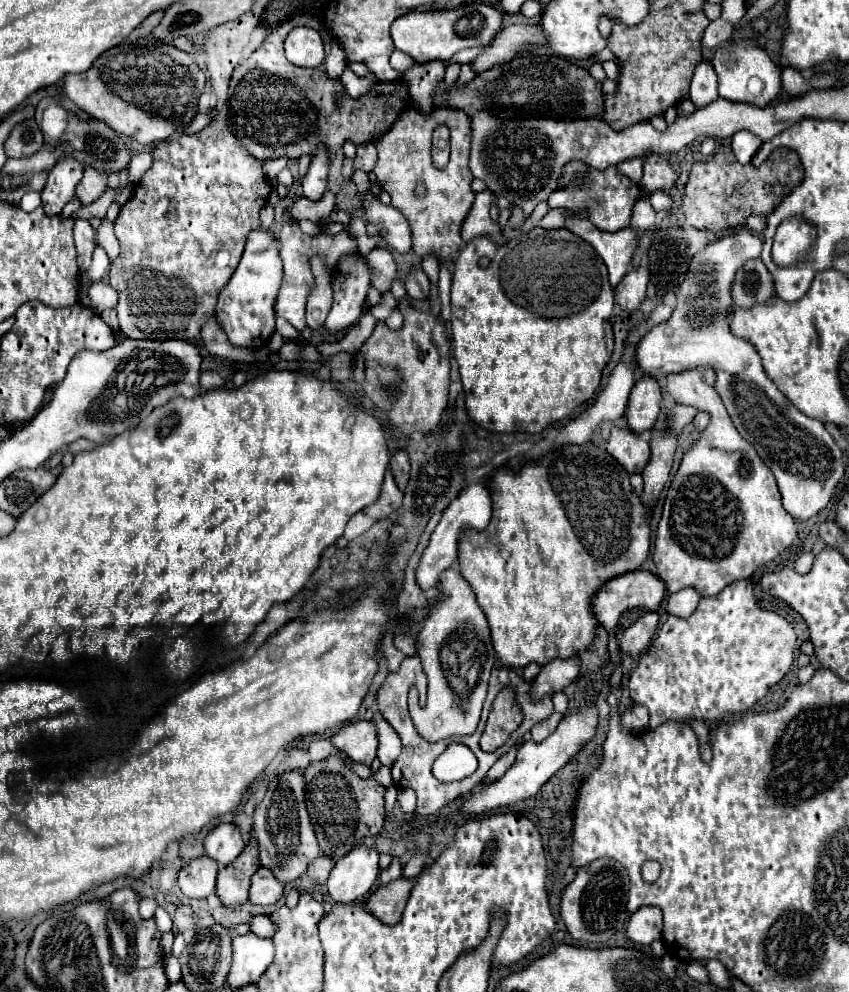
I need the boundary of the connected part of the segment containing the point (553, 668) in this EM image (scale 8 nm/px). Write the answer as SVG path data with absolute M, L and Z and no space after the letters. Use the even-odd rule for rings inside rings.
M552 659L548 665L542 667L534 685L532 685L532 699L540 699L546 693L558 693L566 689L580 673L580 659Z

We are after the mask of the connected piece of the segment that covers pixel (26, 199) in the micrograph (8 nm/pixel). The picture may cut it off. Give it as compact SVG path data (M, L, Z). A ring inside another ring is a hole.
M26 193L24 197L22 197L22 201L20 201L20 209L24 209L24 211L34 211L36 207L40 207L40 193Z

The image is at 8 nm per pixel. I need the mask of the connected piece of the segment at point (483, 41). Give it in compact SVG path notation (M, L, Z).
M470 1L458 9L446 9L446 11L410 11L392 23L390 33L394 47L398 51L410 55L416 61L434 61L434 59L450 59L456 51L466 47L490 45L496 33L502 29L502 21L504 11L486 3Z

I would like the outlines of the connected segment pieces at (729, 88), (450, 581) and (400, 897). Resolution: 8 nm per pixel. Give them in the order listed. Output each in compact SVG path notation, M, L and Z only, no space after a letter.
M734 41L734 43L724 43L712 59L712 67L718 75L718 95L728 101L740 101L740 103L750 103L750 105L768 105L774 101L780 91L780 67L772 63L772 59L766 55L764 49L758 49L750 45L748 41Z
M448 569L448 573L444 573L444 577L438 581L436 601L430 605L424 627L416 637L416 651L428 677L426 707L420 707L413 690L408 695L408 709L416 731L430 743L448 739L452 735L472 735L480 721L496 653L486 615L476 603L472 587L454 569Z
M402 877L390 881L388 885L380 885L376 893L368 897L364 907L368 909L368 913L376 915L376 919L384 921L386 925L396 925L402 917L412 887L414 887L414 879L402 879Z

